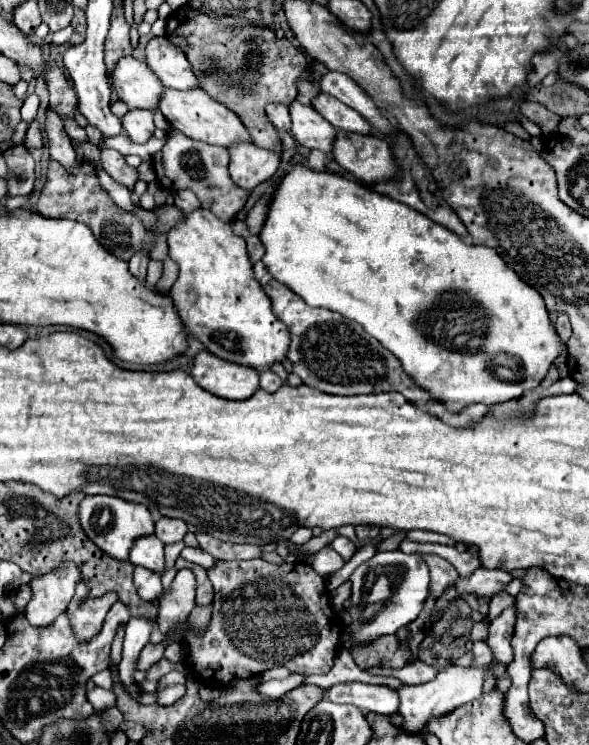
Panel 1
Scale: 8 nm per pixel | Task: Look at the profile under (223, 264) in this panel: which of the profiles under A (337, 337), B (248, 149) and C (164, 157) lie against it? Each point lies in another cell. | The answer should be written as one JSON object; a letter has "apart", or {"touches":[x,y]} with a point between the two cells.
{"A":{"touches":[271,309]},"B":"apart","C":{"touches":[215,215]}}

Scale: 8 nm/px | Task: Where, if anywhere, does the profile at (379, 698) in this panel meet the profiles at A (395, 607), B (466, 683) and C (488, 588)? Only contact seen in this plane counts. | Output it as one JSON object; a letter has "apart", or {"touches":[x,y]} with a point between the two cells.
{"A":"apart","B":{"touches":[398,699]},"C":"apart"}

